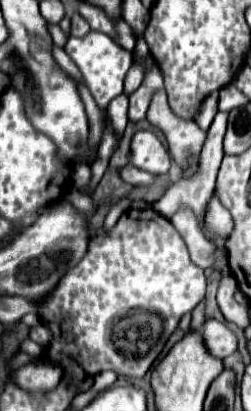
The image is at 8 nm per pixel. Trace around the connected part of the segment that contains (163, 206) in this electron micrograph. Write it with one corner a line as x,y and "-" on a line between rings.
217,113
209,131
207,131
207,141
203,145
203,151
201,151
201,159
199,159
199,165
193,173
185,175
183,179
179,179
175,185
169,187
169,191
157,201
153,203
153,209
163,215
165,219
171,219
179,209
187,207
191,209
197,219
203,223
203,217
207,213
207,205
209,201
213,199
213,193
215,193
215,179
217,179
217,171
219,171
219,165
221,165
221,155
223,155
223,135
225,135
225,127
227,127
227,113

